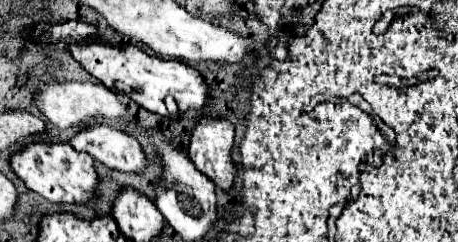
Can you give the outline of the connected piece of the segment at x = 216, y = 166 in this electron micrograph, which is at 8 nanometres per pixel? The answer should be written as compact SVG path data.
M202 115L190 131L190 161L200 169L200 173L210 177L224 191L232 189L234 175L238 171L230 155L232 141L234 125L228 119L214 119Z

